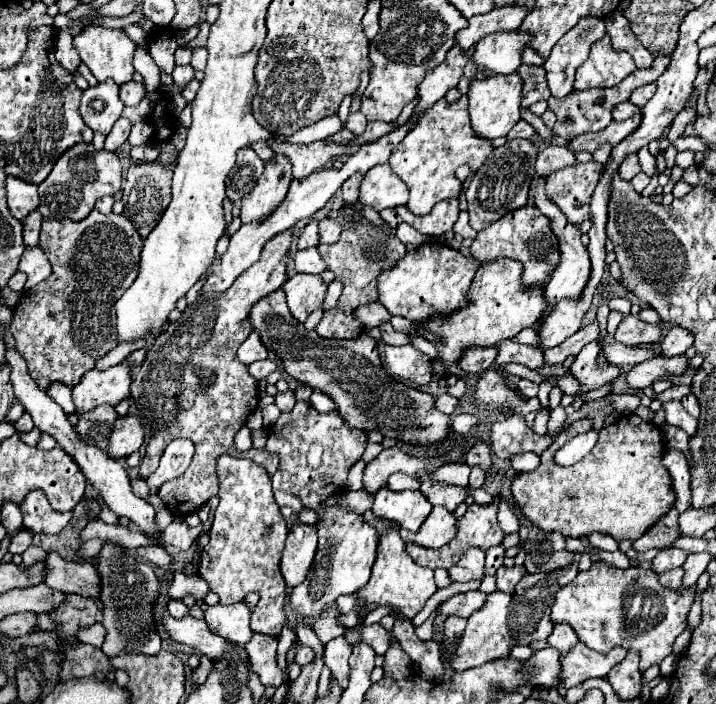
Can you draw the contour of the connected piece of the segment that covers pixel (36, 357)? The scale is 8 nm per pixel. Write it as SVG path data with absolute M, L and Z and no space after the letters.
M93 210L85 220L79 222L53 218L43 220L39 246L49 258L53 274L23 294L23 300L19 300L19 304L15 306L9 326L9 332L17 340L17 350L27 360L31 378L35 378L41 390L45 390L49 382L63 382L75 386L81 376L95 366L99 356L107 354L111 348L117 346L115 302L137 278L141 244L143 240L135 232L133 224L125 216L117 214L105 216Z

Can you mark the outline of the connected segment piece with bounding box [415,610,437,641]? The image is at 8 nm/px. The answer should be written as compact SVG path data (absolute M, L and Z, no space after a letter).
M436 610L419 627L415 628L416 635L423 641L429 641L433 636L433 624L437 616Z

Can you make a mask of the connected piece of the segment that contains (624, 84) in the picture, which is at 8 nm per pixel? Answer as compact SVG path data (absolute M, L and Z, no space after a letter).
M653 52L653 64L651 68L645 68L645 70L635 70L633 74L629 74L625 80L621 80L619 86L611 86L611 88L603 88L603 90L573 90L571 96L565 96L565 100L559 100L555 96L551 96L547 102L549 102L549 108L555 112L557 116L557 122L553 126L553 132L555 136L563 138L563 140L571 140L579 134L585 134L585 132L599 132L603 128L607 128L611 122L613 122L613 116L611 116L611 110L619 104L619 102L625 102L629 100L631 92L639 86L645 86L645 84L651 84L655 82L663 72L665 68L669 66L669 56L665 56L663 52Z

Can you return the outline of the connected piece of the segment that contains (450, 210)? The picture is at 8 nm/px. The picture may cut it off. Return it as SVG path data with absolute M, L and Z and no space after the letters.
M455 198L453 200L443 200L443 202L435 204L435 208L429 214L425 214L425 216L415 216L405 206L399 206L397 208L397 214L403 218L403 222L411 224L421 234L427 234L427 236L443 236L457 222L459 202Z

